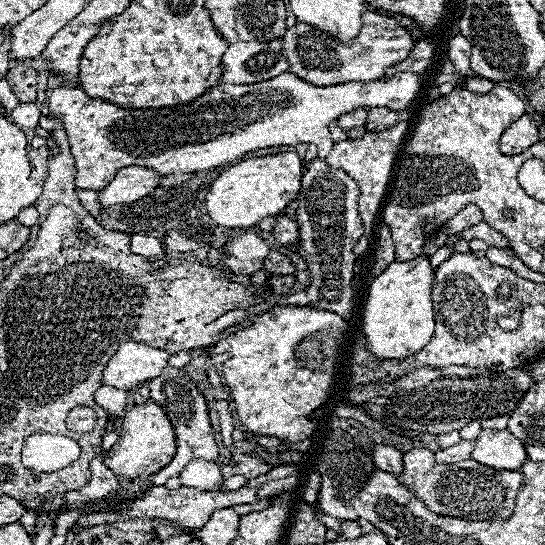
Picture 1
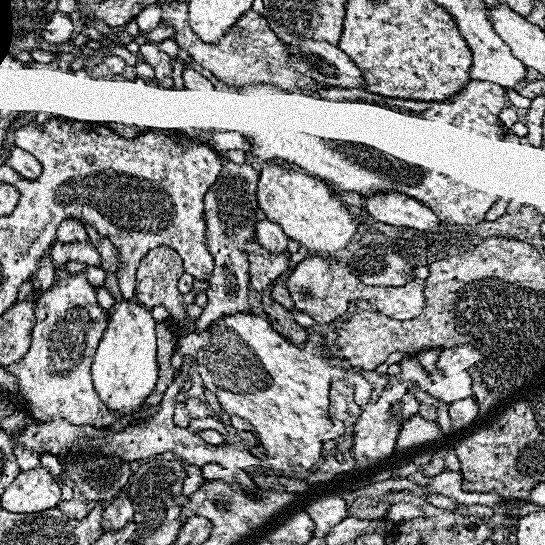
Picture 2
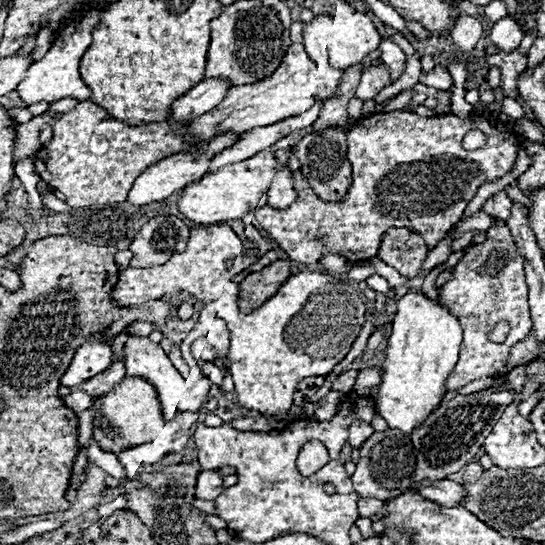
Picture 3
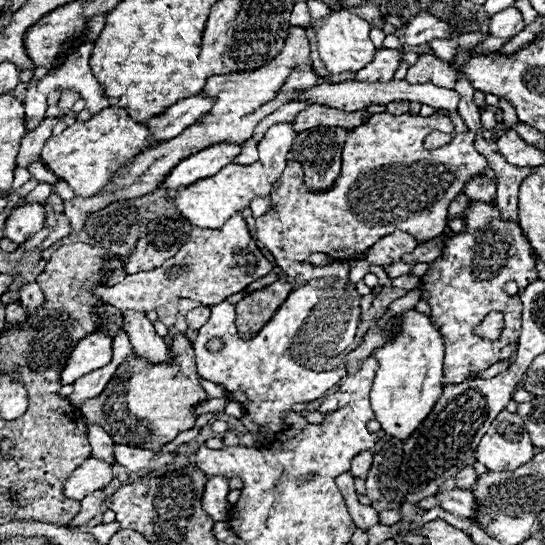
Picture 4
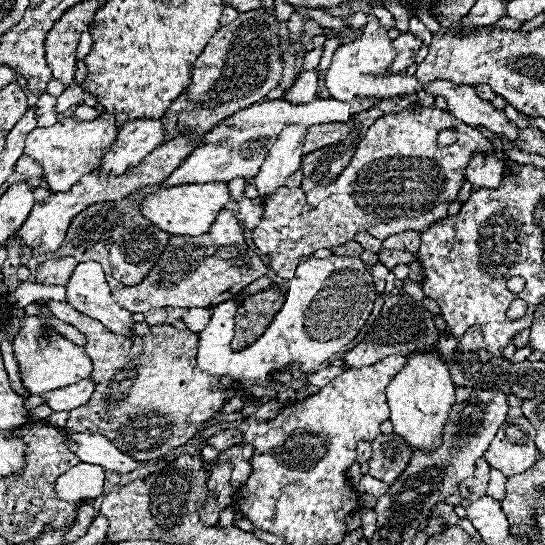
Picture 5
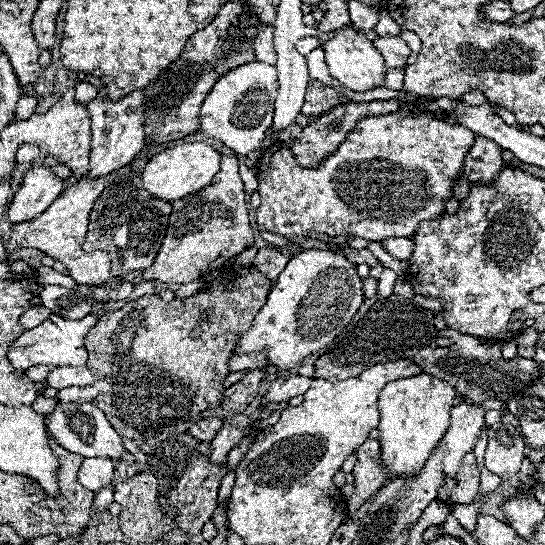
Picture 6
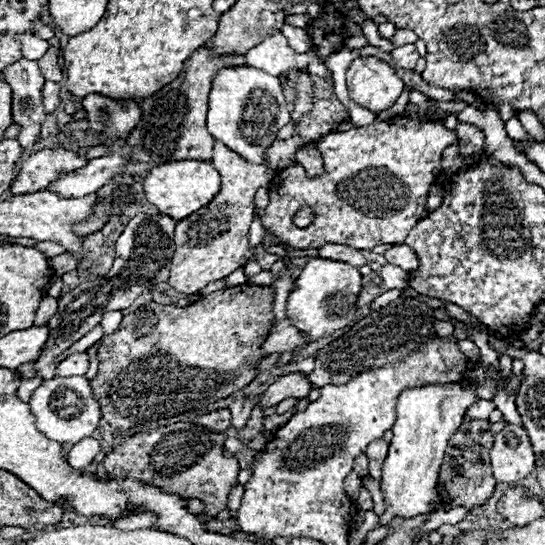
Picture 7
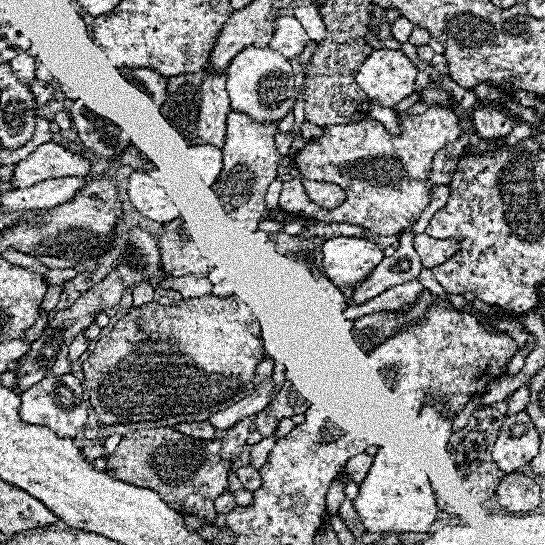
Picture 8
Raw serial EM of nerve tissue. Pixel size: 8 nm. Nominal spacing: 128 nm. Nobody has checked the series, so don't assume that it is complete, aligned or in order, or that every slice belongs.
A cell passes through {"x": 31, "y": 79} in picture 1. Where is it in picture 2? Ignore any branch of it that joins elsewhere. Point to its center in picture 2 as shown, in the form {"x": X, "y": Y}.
{"x": 539, "y": 87}

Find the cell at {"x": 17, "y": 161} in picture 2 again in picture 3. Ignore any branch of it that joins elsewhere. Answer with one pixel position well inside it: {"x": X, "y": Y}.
{"x": 541, "y": 172}

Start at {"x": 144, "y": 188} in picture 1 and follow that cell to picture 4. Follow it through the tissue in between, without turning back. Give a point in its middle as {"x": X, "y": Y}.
{"x": 209, "y": 162}

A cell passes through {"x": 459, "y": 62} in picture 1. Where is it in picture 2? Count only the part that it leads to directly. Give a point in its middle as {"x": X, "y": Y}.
{"x": 59, "y": 30}

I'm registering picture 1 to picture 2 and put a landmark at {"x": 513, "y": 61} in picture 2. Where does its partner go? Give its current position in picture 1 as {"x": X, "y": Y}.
{"x": 40, "y": 62}

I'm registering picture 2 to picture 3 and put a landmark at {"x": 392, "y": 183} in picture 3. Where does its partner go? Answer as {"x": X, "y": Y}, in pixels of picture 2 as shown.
{"x": 169, "y": 203}

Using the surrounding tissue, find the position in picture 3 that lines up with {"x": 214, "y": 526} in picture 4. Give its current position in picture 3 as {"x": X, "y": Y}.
{"x": 213, "y": 506}

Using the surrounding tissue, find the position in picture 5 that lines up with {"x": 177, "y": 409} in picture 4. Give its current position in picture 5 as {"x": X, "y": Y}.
{"x": 174, "y": 413}

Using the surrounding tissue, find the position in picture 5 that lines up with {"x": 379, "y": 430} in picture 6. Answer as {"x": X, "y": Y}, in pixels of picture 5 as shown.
{"x": 392, "y": 424}

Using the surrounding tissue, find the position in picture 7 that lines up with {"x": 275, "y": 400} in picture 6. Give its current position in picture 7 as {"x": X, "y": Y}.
{"x": 286, "y": 398}

